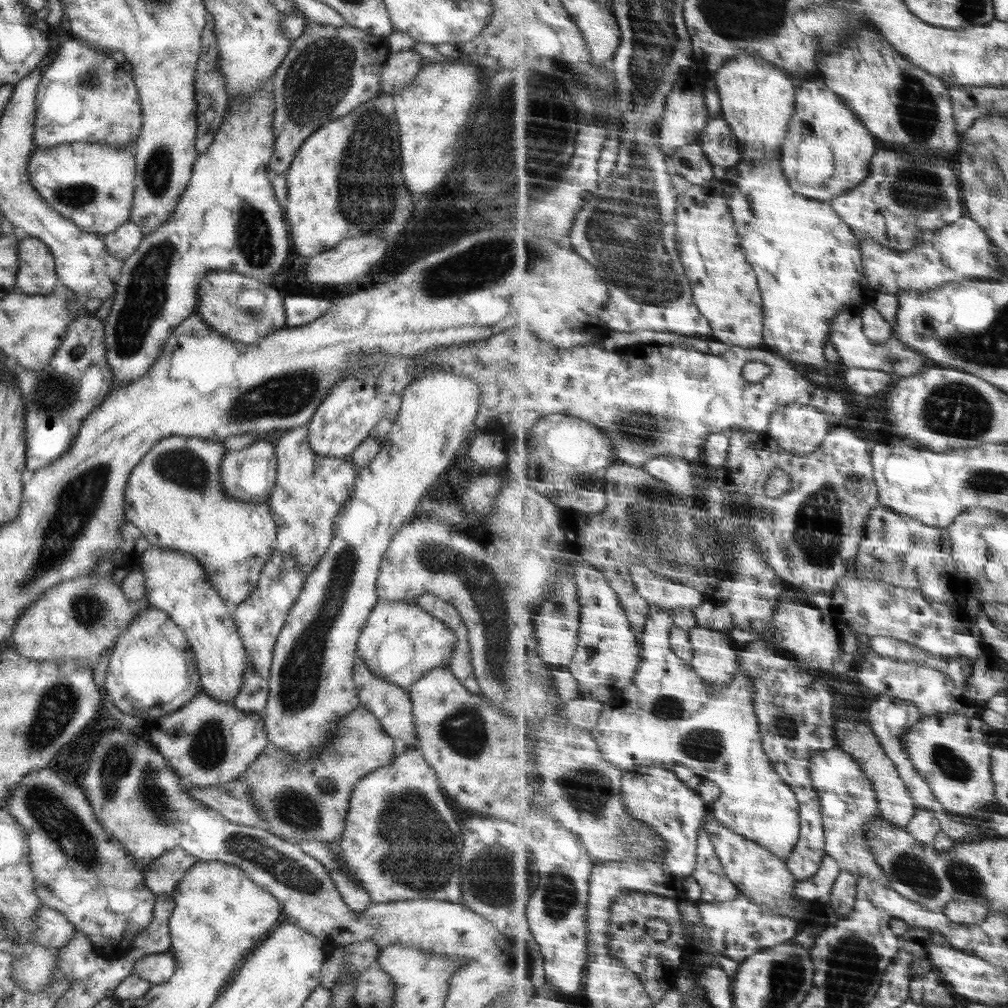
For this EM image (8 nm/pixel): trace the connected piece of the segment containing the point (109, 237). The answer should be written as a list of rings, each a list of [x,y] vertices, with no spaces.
[[[125,223],[122,226],[118,226],[118,229],[114,230],[114,232],[101,237],[106,244],[108,252],[114,258],[125,261],[136,252],[136,248],[142,244],[144,236],[145,234],[138,229],[136,224]]]

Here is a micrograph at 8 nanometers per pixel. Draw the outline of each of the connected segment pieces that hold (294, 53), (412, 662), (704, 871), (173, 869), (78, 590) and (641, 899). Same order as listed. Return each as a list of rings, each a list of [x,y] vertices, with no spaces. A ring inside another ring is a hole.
[[[322,24],[308,25],[304,34],[296,38],[288,49],[288,54],[271,79],[274,93],[274,154],[270,158],[270,168],[274,173],[286,173],[291,167],[295,154],[302,143],[318,127],[326,122],[346,116],[356,106],[366,103],[378,96],[382,65],[387,62],[389,53],[387,37],[374,36],[366,31],[350,26],[326,26]]]
[[[379,600],[358,638],[355,656],[362,657],[372,673],[407,689],[432,668],[445,668],[456,648],[456,633],[440,619],[411,602]]]
[[[703,830],[699,838],[698,868],[693,874],[701,885],[702,898],[708,902],[738,899],[740,890],[724,869],[712,835]]]
[[[174,847],[165,855],[148,863],[143,872],[146,886],[154,896],[173,894],[184,873],[198,861],[198,857],[188,854],[182,847]]]
[[[90,575],[62,581],[42,591],[40,597],[20,613],[12,642],[16,651],[26,658],[38,661],[84,659],[94,668],[102,654],[111,652],[118,635],[148,605],[152,605],[148,598],[140,602],[128,600],[120,584],[108,576]]]
[[[632,891],[624,896],[618,896],[616,903],[612,906],[611,914],[612,924],[609,929],[609,942],[607,942],[609,950],[624,966],[628,966],[640,976],[656,1004],[662,1002],[664,995],[677,986],[678,978],[680,978],[678,974],[682,972],[680,966],[689,942],[684,938],[682,910],[678,902],[676,899],[666,898],[660,894]],[[651,918],[665,920],[669,926],[672,926],[671,935],[666,942],[656,940],[648,934],[646,924]]]

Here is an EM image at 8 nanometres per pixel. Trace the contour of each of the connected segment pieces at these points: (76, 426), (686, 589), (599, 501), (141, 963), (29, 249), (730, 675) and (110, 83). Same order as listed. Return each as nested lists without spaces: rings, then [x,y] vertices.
[[[80,314],[70,326],[68,326],[68,332],[60,344],[60,348],[56,350],[52,362],[40,370],[40,372],[32,372],[32,370],[26,370],[26,368],[19,368],[15,363],[15,367],[10,367],[14,371],[14,381],[22,393],[22,399],[24,399],[24,405],[26,405],[26,450],[25,450],[25,470],[22,472],[22,482],[30,480],[32,474],[36,470],[42,469],[48,466],[50,462],[55,462],[60,456],[63,456],[71,445],[75,442],[78,431],[82,427],[84,418],[90,414],[92,406],[94,404],[82,404],[78,400],[78,382],[80,382],[80,372],[84,374],[84,370],[94,364],[94,362],[102,362],[106,358],[106,331],[105,321],[95,317],[94,314]]]
[[[632,566],[631,574],[636,580],[638,592],[660,608],[674,610],[680,607],[697,608],[706,604],[706,595],[700,594],[697,588],[681,582],[674,582],[646,566]]]
[[[582,488],[578,492],[552,493],[550,498],[563,512],[573,510],[588,515],[605,512],[609,504],[606,494],[602,488]]]
[[[167,953],[146,954],[133,964],[135,975],[153,985],[167,982],[176,971],[176,960]]]
[[[22,235],[18,240],[16,289],[20,293],[49,295],[59,283],[54,255],[38,238]]]
[[[698,625],[690,630],[690,640],[694,646],[694,662],[693,665],[704,681],[710,687],[728,687],[730,681],[736,677],[738,669],[740,669],[740,647],[736,640],[732,638],[730,632],[714,630],[712,627]]]
[[[73,36],[58,45],[58,50],[45,64],[35,102],[37,117],[33,138],[35,146],[42,150],[72,142],[131,145],[138,140],[143,125],[139,93],[128,67],[116,62],[102,49],[90,47]]]

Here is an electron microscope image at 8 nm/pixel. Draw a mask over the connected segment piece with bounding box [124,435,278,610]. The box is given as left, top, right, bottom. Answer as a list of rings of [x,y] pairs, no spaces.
[[[170,435],[160,440],[132,470],[125,489],[125,518],[140,528],[150,545],[176,549],[194,555],[202,564],[208,581],[234,610],[256,588],[272,552],[278,549],[272,509],[267,501],[254,504],[229,496],[220,479],[221,463],[228,450],[223,442],[198,437]]]

